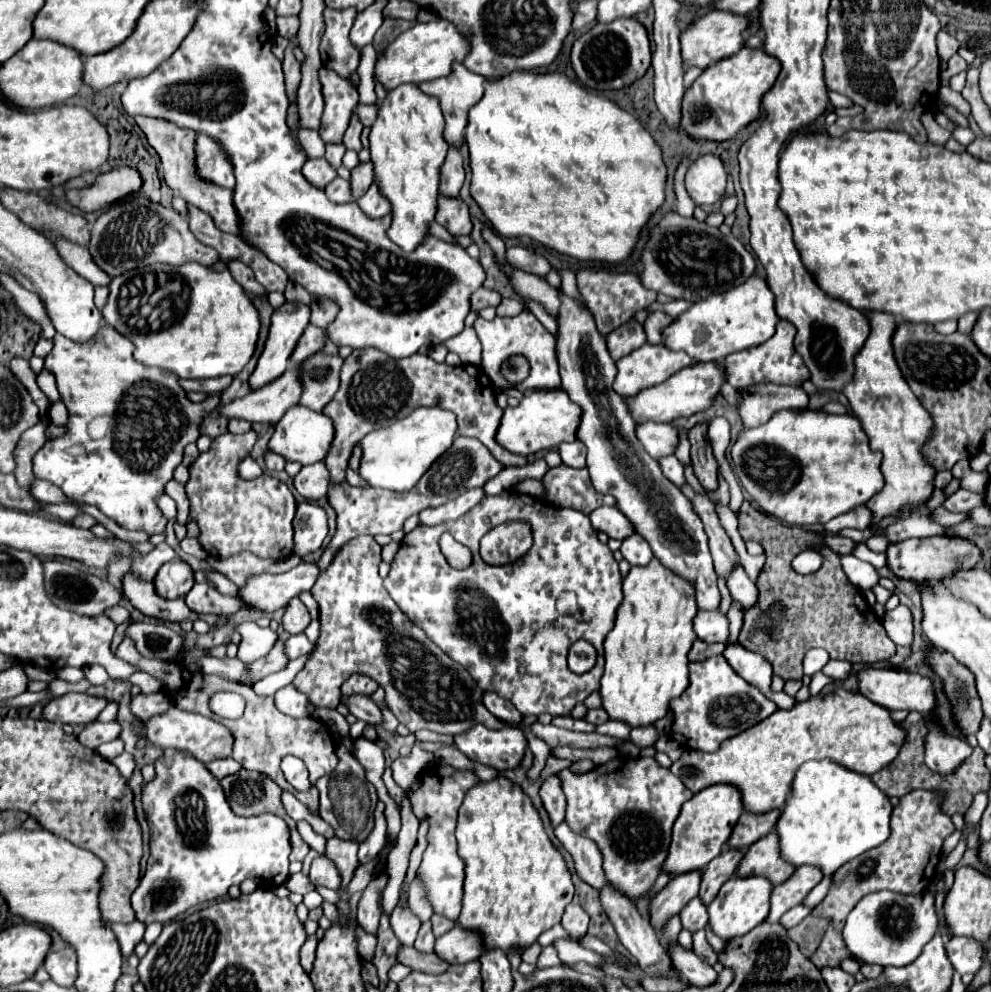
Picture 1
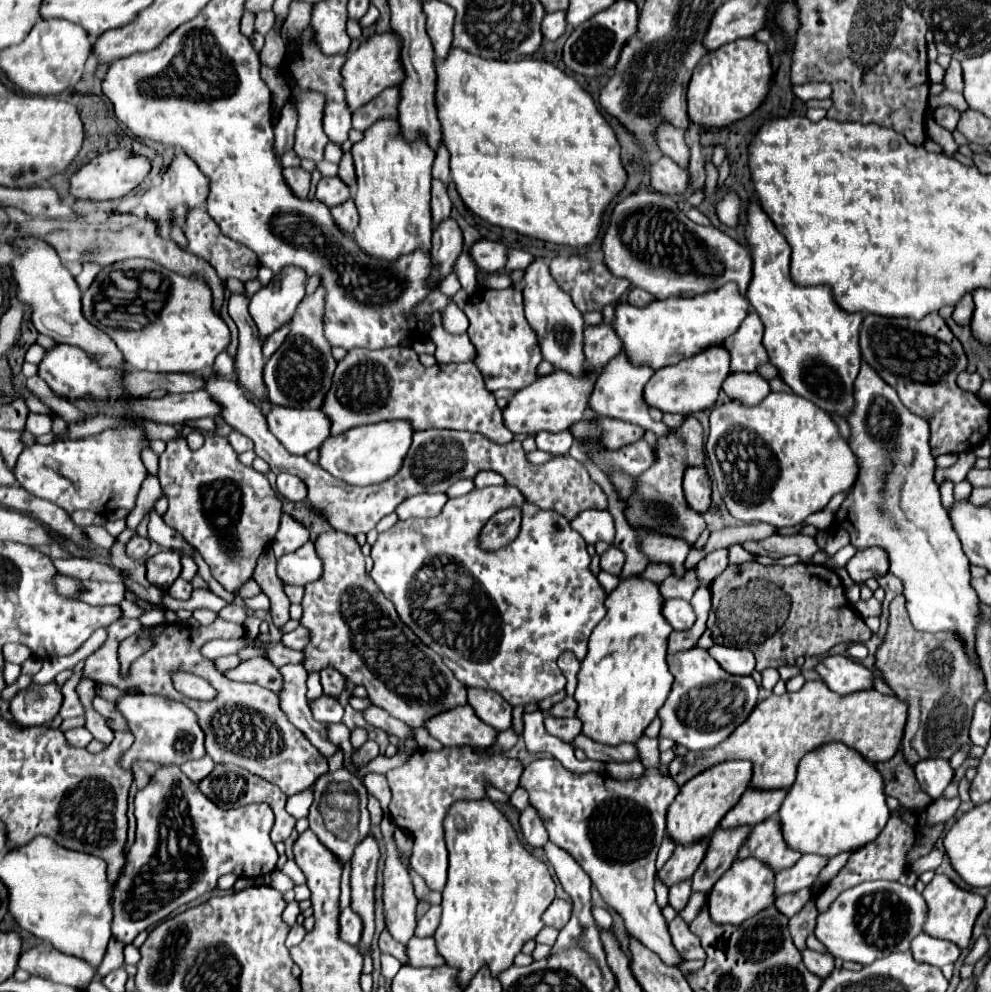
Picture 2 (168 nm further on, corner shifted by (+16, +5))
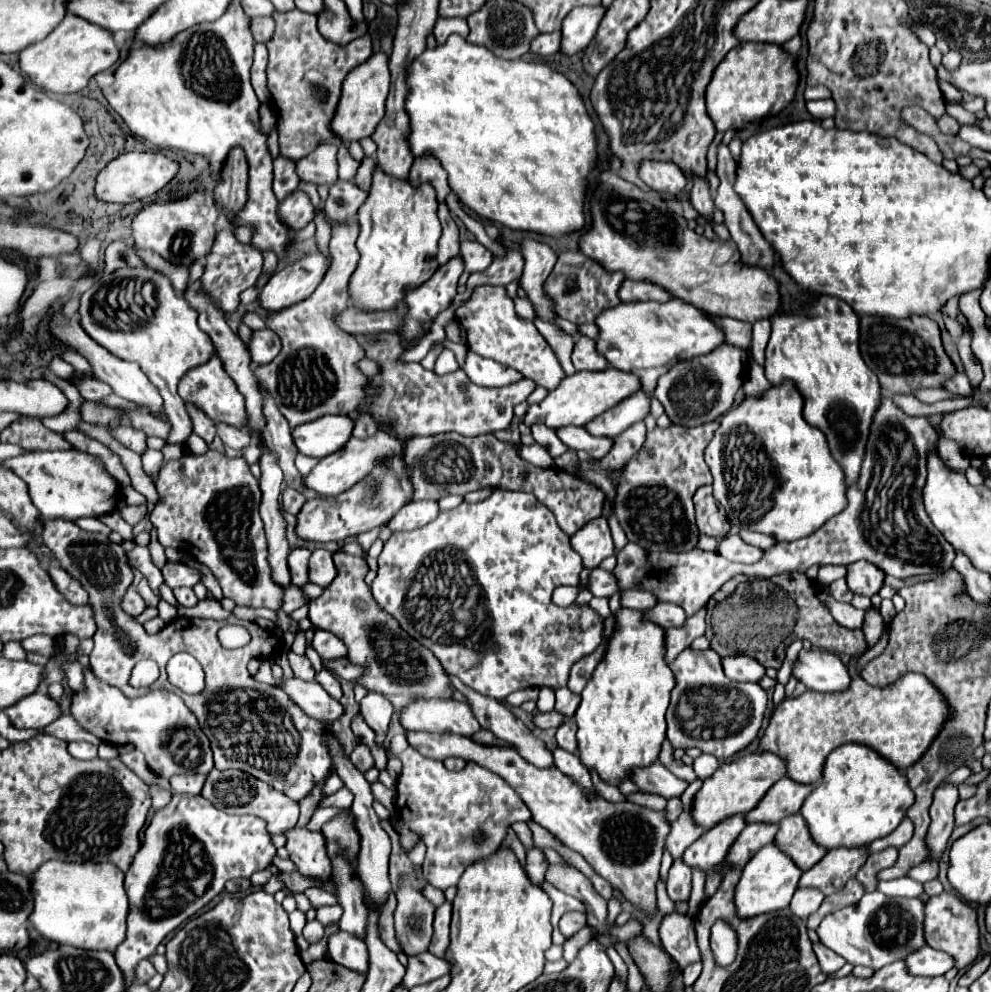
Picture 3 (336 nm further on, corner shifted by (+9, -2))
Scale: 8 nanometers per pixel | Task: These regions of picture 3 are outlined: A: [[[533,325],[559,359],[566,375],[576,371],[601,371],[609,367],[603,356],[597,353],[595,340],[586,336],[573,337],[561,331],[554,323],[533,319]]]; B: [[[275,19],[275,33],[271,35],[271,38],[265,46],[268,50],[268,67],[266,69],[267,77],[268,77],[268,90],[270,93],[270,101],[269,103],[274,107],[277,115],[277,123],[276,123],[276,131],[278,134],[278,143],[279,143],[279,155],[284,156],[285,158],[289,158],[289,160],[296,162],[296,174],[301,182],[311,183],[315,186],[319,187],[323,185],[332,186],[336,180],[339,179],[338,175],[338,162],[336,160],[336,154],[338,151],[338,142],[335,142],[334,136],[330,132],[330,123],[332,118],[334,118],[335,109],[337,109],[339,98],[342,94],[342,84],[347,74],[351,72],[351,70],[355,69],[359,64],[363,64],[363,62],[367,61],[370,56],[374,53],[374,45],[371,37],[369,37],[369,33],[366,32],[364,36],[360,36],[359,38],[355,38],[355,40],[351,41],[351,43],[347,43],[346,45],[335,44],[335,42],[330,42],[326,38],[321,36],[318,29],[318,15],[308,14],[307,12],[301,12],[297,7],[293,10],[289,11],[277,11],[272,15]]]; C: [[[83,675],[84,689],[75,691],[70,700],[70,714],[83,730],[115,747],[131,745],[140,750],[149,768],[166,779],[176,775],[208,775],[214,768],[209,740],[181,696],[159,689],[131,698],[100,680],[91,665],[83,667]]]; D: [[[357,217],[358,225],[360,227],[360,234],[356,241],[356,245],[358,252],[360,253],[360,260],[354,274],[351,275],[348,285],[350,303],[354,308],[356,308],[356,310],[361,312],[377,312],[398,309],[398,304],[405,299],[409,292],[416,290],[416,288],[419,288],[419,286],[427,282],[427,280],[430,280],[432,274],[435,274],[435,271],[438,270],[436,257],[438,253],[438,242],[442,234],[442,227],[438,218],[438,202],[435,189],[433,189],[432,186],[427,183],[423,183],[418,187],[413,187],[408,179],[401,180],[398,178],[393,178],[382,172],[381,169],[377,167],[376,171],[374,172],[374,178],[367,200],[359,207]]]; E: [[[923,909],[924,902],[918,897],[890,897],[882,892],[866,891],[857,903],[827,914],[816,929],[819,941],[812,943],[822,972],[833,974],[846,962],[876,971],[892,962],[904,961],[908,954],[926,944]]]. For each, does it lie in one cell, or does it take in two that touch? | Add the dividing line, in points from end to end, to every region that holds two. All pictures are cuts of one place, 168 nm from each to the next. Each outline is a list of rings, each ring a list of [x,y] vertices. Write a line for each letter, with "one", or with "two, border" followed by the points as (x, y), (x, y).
A: two, border (575, 338), (570, 354), (570, 362), (576, 370)
B: two, border (334, 141), (324, 140), (296, 163)
C: one
D: one
E: two, border (819, 941), (838, 953), (846, 961)

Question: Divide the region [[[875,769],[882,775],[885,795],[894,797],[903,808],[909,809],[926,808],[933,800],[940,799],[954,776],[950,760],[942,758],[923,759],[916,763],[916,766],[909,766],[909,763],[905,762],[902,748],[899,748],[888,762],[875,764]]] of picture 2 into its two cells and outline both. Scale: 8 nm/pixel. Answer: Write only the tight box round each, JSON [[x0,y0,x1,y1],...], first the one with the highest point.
[[875,748,933,808],[915,758,954,800]]

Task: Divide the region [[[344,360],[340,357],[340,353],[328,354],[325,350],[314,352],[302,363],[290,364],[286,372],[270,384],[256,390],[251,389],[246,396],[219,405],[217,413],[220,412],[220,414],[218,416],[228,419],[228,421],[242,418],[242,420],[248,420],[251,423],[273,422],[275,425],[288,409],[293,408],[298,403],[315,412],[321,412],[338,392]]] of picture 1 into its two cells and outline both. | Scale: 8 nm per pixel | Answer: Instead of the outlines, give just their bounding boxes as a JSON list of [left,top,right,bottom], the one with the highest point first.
[[299,350,344,412],[219,363,301,425]]

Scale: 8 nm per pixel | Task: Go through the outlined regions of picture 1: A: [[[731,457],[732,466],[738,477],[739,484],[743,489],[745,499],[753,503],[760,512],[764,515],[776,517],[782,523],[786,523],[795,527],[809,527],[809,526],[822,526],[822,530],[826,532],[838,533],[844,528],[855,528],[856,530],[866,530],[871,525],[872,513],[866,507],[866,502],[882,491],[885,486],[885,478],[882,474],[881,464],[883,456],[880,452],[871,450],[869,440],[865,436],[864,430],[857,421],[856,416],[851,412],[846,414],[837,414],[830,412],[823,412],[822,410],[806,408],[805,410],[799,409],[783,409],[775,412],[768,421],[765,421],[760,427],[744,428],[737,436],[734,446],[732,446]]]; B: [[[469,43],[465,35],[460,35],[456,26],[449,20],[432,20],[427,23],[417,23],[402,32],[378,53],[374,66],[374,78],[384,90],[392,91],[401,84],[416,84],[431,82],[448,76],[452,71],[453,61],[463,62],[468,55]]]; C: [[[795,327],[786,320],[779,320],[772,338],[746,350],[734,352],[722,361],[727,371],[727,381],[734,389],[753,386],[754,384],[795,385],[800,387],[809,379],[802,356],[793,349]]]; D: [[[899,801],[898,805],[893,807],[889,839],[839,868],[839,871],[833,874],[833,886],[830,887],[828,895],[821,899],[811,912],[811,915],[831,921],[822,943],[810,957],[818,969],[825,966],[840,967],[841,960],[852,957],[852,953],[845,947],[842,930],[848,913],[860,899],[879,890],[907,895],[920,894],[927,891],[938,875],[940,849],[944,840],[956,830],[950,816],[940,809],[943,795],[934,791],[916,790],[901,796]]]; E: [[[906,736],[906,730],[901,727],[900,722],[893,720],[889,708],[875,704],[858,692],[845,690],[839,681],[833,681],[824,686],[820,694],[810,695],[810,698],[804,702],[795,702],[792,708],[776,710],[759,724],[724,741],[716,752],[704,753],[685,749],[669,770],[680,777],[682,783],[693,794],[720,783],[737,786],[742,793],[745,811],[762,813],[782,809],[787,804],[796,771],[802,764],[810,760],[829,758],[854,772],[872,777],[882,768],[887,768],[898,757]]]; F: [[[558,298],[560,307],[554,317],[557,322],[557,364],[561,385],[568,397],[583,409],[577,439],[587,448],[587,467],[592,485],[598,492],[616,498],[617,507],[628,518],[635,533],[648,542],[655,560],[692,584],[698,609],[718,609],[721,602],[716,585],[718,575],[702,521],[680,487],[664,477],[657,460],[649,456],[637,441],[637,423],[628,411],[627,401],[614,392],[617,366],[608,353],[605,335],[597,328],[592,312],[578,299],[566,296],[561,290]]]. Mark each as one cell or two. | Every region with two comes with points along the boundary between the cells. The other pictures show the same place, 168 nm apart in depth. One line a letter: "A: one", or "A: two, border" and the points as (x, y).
A: two, border (864, 505), (856, 505), (848, 511), (828, 520), (822, 526)
B: one
C: one
D: one
E: one
F: one

